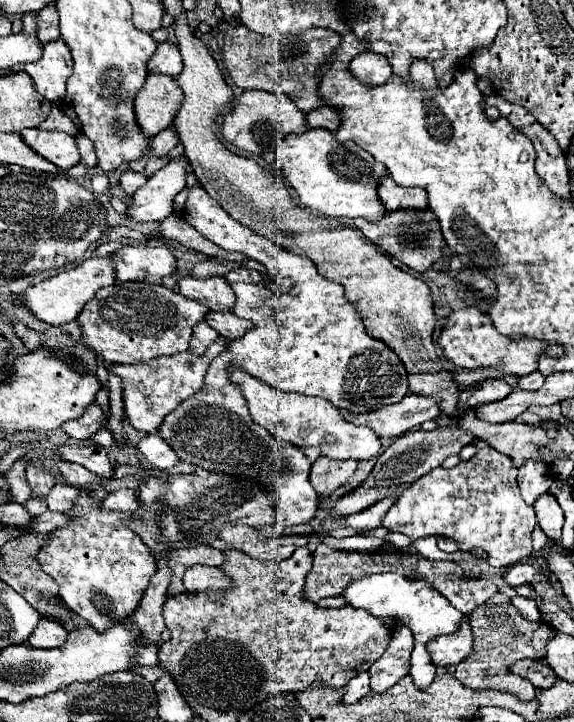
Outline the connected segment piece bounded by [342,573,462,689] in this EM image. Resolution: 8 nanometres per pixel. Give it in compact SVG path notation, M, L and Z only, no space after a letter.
M382 573L382 575L370 575L364 577L360 581L354 581L344 593L342 597L348 601L348 605L352 607L360 607L366 609L368 613L372 613L378 619L386 619L386 617L396 617L400 619L412 633L414 633L414 651L412 651L412 665L410 665L409 675L416 685L416 689L426 689L430 687L435 673L434 667L428 651L426 651L426 643L434 637L440 635L452 635L460 629L462 623L462 613L452 607L452 603L440 595L430 583L426 581L410 581L402 575L396 573Z

